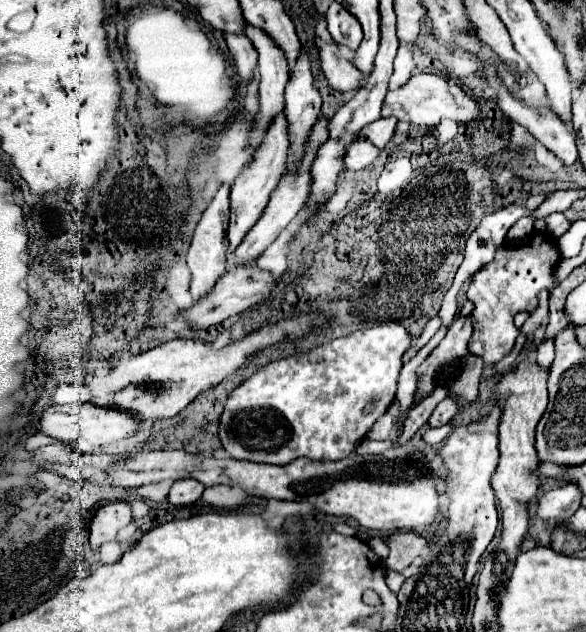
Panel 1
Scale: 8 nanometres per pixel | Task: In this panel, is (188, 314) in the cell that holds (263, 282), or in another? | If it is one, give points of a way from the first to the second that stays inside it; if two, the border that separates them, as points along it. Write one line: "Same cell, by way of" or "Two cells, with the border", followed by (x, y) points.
Same cell, by way of (208, 302)

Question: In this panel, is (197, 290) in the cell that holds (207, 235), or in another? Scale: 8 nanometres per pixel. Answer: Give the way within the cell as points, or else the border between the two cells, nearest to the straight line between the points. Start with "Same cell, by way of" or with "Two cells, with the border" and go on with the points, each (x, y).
Same cell, by way of (209, 263)

